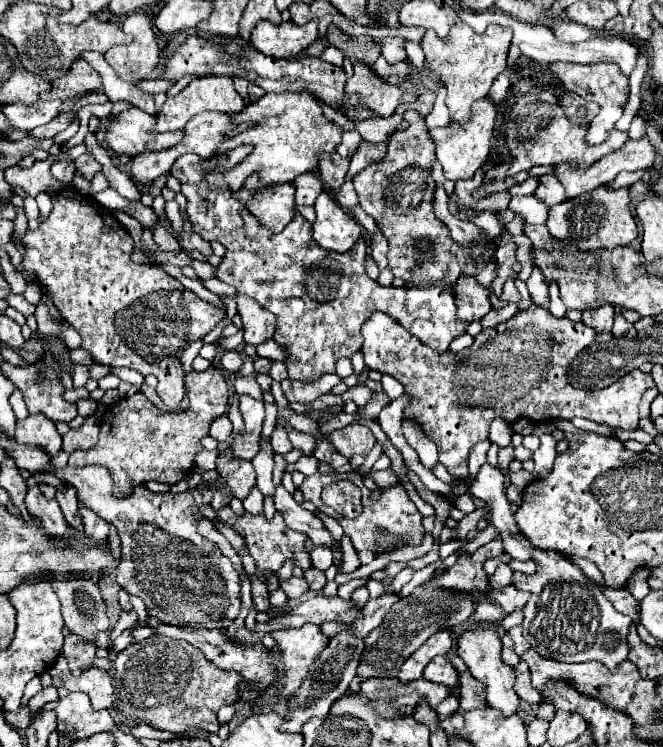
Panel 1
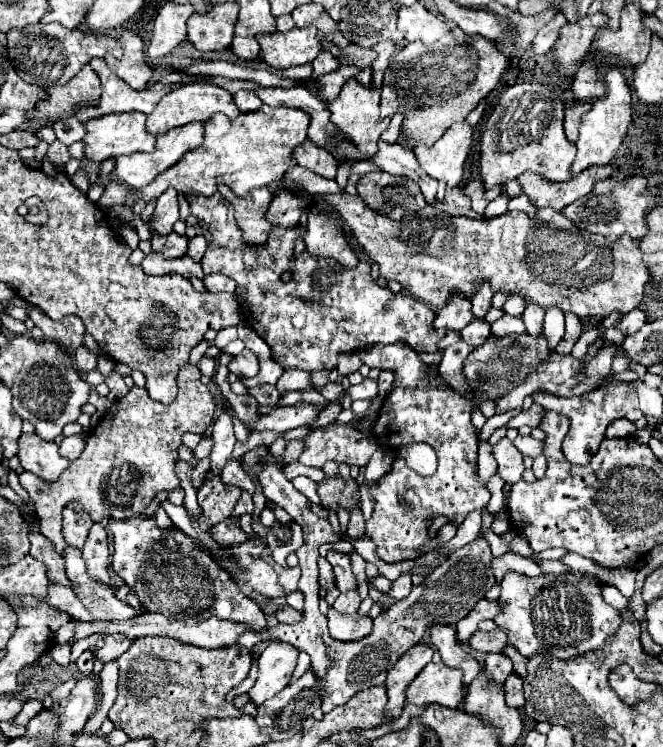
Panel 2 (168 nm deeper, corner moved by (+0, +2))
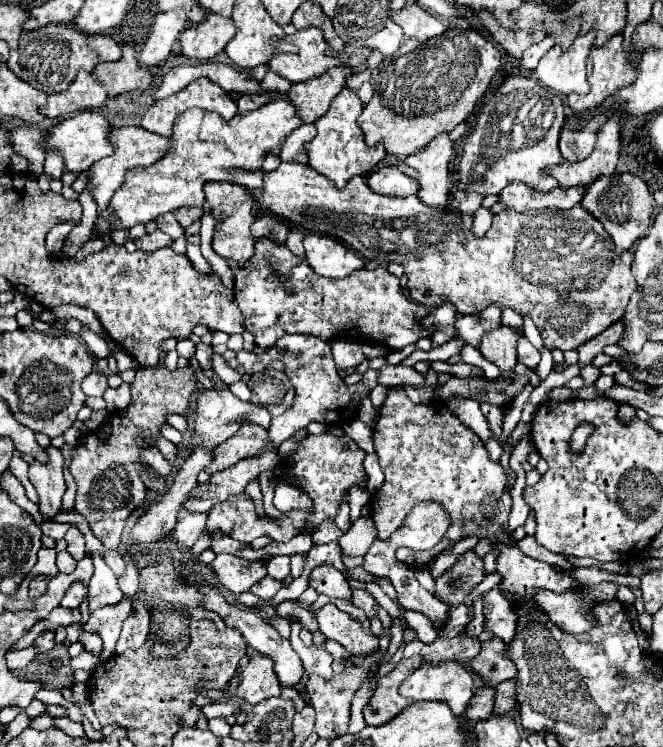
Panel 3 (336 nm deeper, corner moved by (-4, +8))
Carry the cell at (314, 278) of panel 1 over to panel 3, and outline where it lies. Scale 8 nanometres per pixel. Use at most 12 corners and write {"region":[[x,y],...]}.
{"region":[[260,238],[234,268],[260,348],[284,334],[392,350],[432,336],[386,268],[324,278]]}

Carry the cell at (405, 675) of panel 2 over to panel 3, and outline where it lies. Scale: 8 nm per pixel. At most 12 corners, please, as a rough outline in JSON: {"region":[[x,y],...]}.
{"region":[[420,656],[402,658],[364,708],[366,724],[392,720],[412,700],[400,696],[400,682],[422,664]]}

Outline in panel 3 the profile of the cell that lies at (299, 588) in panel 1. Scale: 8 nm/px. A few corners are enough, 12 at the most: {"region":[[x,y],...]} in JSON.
{"region":[[218,554],[218,582],[236,594],[268,574],[262,560]]}

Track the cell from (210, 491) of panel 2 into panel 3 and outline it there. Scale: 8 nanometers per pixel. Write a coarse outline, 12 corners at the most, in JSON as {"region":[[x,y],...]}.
{"region":[[208,512],[178,514],[172,540],[190,548],[202,536]]}

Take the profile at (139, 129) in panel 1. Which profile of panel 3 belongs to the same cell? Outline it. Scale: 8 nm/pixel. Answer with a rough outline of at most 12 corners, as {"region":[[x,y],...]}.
{"region":[[80,112],[50,128],[46,150],[82,172],[112,154],[112,126]]}

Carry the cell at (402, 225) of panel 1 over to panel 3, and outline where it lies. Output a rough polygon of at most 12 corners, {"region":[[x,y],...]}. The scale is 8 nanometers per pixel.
{"region":[[376,168],[366,182],[376,194],[410,196],[416,180],[396,168]]}

